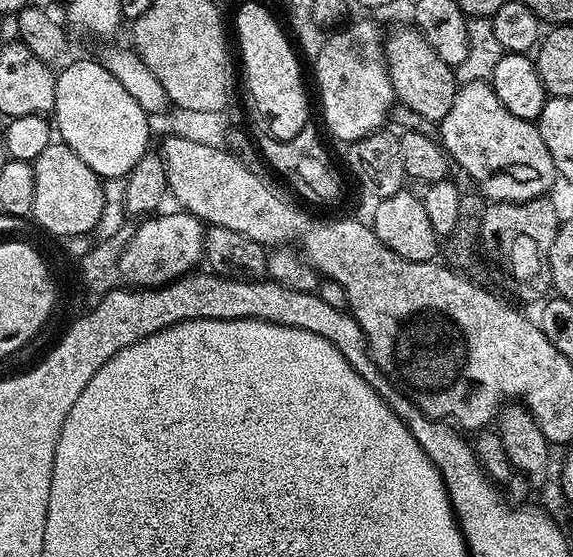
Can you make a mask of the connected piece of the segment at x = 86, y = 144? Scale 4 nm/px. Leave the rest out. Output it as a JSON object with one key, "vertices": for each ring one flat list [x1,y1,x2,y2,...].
{"vertices":[[96,59,72,61,64,70,56,73,54,129,59,140,71,147,74,155,78,155,78,159,82,159,82,163,86,163,86,167,93,169,101,179,127,178,129,171,138,163,138,159,142,159,150,149,148,114,138,105,138,99,134,99,122,84,118,83,118,79]]}

